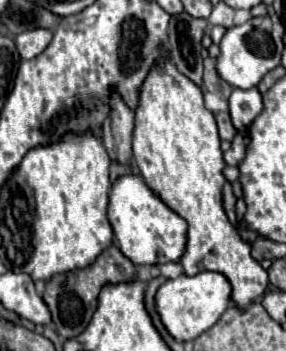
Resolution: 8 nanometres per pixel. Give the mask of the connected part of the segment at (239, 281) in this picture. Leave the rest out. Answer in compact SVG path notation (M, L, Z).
M164 51L164 59L150 71L142 85L132 149L150 191L188 223L188 245L180 261L184 273L222 273L232 285L232 303L240 311L262 297L268 287L268 273L252 259L250 245L240 239L222 207L222 169L226 163L222 159L214 115L204 107L202 91L174 69L168 51Z

